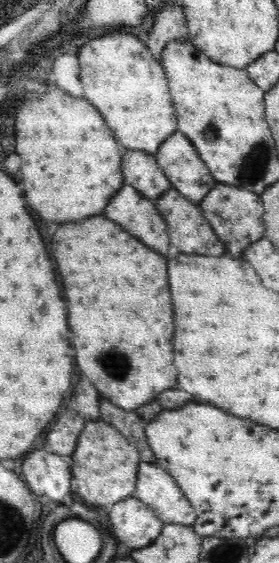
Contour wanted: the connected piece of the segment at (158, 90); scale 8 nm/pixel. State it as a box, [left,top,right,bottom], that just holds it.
[78,32,177,155]

